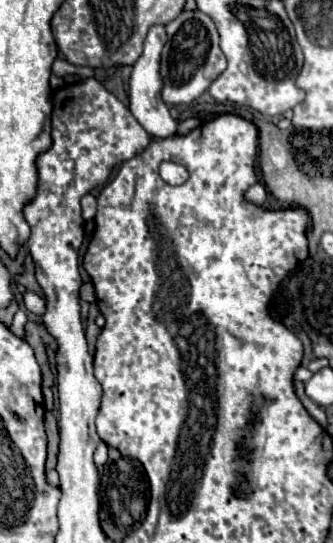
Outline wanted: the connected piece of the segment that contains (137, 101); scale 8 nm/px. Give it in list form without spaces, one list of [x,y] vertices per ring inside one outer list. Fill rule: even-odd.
[[[162,24],[158,26],[152,26],[146,40],[144,40],[144,52],[142,56],[136,60],[134,68],[132,68],[132,76],[130,76],[130,110],[132,110],[132,116],[140,122],[140,126],[144,126],[144,130],[150,134],[150,136],[156,136],[156,138],[168,138],[168,136],[174,136],[176,134],[176,120],[170,116],[168,112],[168,106],[162,102],[160,98],[160,86],[162,86],[162,78],[160,78],[160,52],[162,52],[162,46],[166,42],[166,30]]]

